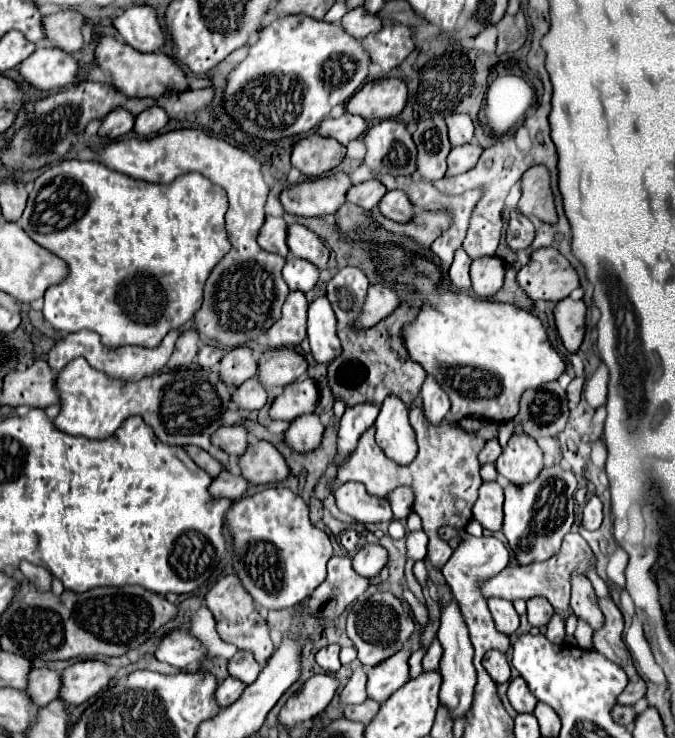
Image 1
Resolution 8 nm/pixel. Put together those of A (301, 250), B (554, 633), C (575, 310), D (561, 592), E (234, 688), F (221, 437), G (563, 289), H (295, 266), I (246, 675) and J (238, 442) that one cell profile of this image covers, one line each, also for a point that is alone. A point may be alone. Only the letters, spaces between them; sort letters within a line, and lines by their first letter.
A
B
C
D
E
F J
G
H
I

